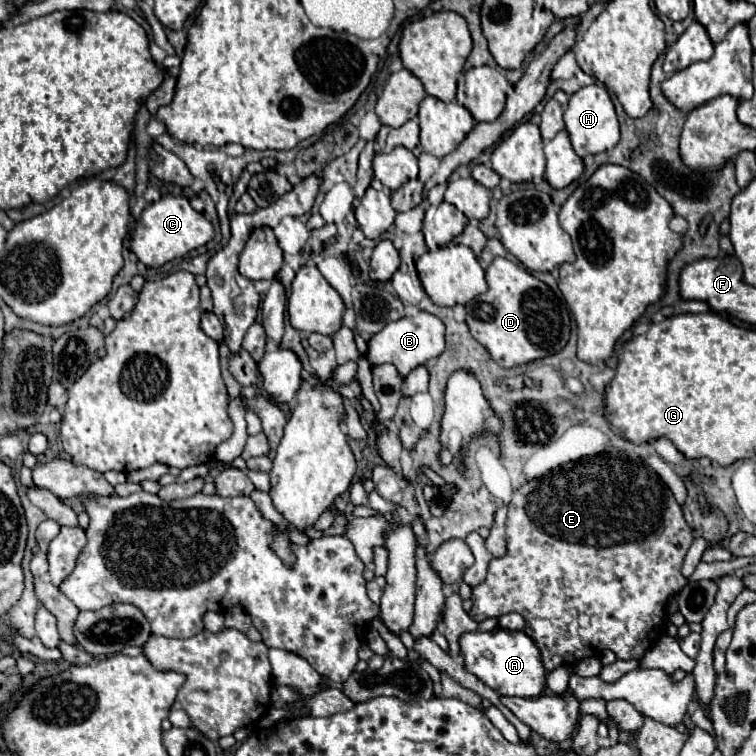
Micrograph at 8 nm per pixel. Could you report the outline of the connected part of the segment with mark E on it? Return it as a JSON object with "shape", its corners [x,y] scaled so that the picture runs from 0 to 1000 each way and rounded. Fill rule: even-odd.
{"shape":[[[808,597],[808,599],[792,599],[784,604],[766,607],[761,612],[747,612],[745,618],[721,626],[718,631],[702,634],[694,642],[689,642],[676,665],[673,665],[673,687],[671,687],[671,734],[663,739],[652,739],[647,745],[647,758],[639,771],[626,776],[626,806],[620,808],[620,816],[631,824],[647,819],[647,816],[663,816],[668,811],[687,811],[694,819],[694,837],[710,851],[718,880],[724,888],[745,880],[763,880],[766,874],[776,869],[795,869],[798,861],[808,858],[816,872],[845,872],[853,866],[853,861],[874,843],[882,837],[882,824],[885,824],[885,808],[880,808],[885,792],[898,784],[909,766],[901,761],[901,745],[903,737],[917,716],[917,700],[906,692],[903,676],[898,665],[893,663],[890,652],[885,644],[877,639],[877,634],[845,604],[832,604],[824,597]],[[771,813],[776,816],[776,824],[771,827]]]}

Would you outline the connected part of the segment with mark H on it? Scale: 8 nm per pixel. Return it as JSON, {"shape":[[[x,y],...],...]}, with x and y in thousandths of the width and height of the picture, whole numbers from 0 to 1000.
{"shape":[[[779,112],[779,115],[771,115],[763,123],[758,123],[745,157],[747,157],[747,168],[753,173],[758,197],[766,208],[774,208],[779,202],[790,205],[790,202],[806,200],[819,189],[819,176],[821,176],[819,160],[813,152],[811,134],[798,112]]]}

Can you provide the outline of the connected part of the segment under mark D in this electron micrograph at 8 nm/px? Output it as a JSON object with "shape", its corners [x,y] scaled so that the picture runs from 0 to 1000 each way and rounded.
{"shape":[[[657,340],[647,356],[642,358],[642,369],[644,369],[644,388],[623,396],[615,406],[618,406],[618,433],[623,438],[623,443],[649,467],[649,472],[655,475],[657,483],[663,485],[684,485],[684,483],[694,483],[700,478],[716,475],[716,472],[726,472],[739,467],[753,448],[753,411],[747,406],[747,401],[713,369],[708,369],[700,358],[689,356],[687,351]]]}

